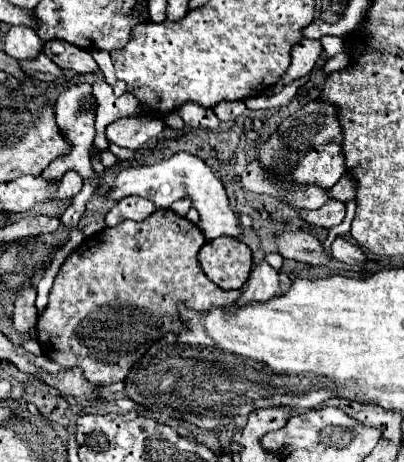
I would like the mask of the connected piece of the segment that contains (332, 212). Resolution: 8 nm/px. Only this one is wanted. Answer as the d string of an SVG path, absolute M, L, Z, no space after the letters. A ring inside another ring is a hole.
M324 102L306 104L298 112L294 112L290 118L286 118L278 126L278 130L270 136L270 140L254 146L256 160L252 160L242 172L242 180L240 180L242 190L276 196L282 202L290 204L292 208L300 208L296 210L296 214L308 224L322 226L322 228L338 226L344 220L344 212L346 212L344 202L353 200L356 195L356 181L352 180L349 174L344 174L344 156L340 150L338 134L340 134L340 126L334 118L334 108L330 104L324 104ZM292 184L298 184L298 186L292 186ZM304 208L310 208L310 210L304 210Z

